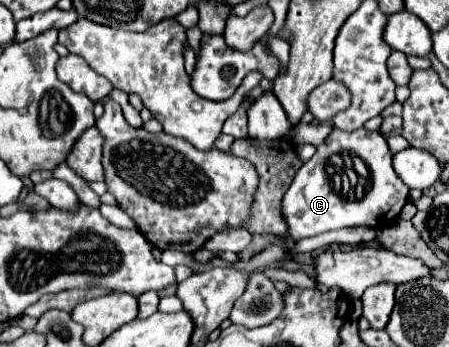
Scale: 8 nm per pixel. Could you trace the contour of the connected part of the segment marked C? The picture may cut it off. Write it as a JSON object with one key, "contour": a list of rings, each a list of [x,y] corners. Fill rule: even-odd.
{"contour":[[[359,128],[353,132],[339,132],[337,140],[325,140],[317,146],[313,158],[299,168],[281,200],[281,214],[285,216],[289,236],[297,242],[337,228],[377,228],[395,220],[407,202],[409,188],[395,174],[391,160],[393,154],[381,132]],[[355,156],[365,162],[369,170],[367,178],[355,172]]]}

